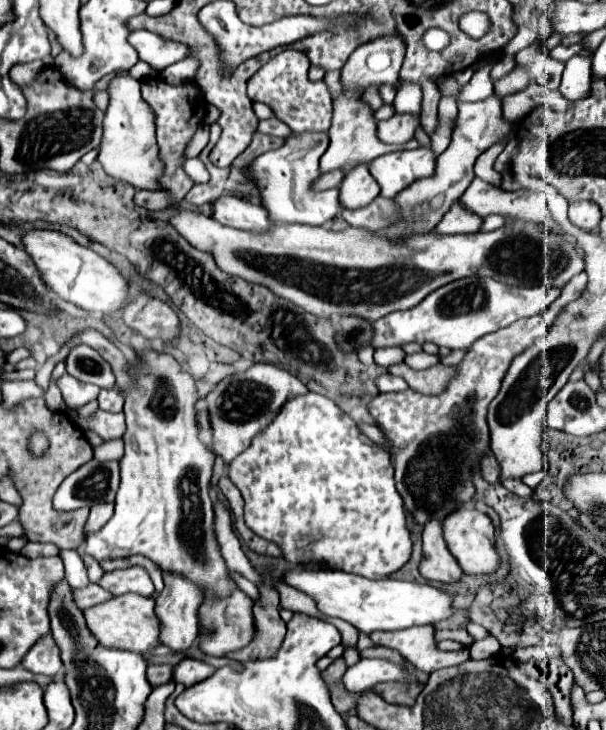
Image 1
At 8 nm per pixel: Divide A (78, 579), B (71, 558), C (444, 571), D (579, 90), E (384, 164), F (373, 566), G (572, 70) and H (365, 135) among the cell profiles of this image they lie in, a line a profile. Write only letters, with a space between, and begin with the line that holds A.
A B
C
D G
E
F
H

